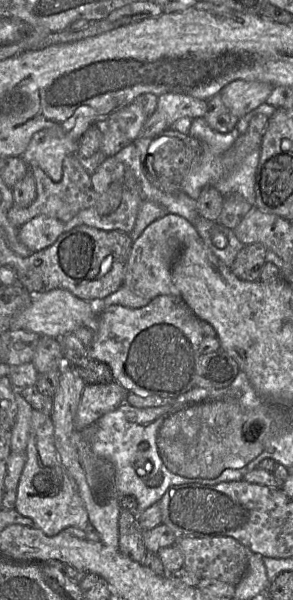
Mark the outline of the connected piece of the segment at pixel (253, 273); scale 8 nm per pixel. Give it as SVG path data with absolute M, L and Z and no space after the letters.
M261 243L245 245L231 265L231 271L245 281L259 280L263 266L266 263L267 251L268 249Z

